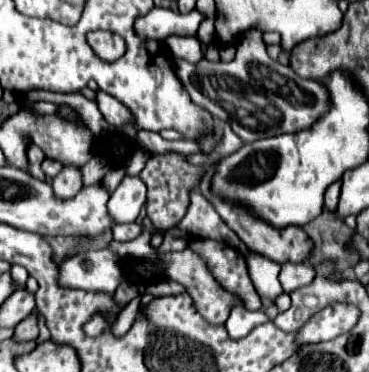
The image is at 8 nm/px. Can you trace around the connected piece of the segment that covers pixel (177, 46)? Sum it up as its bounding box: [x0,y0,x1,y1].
[165,37,203,63]

